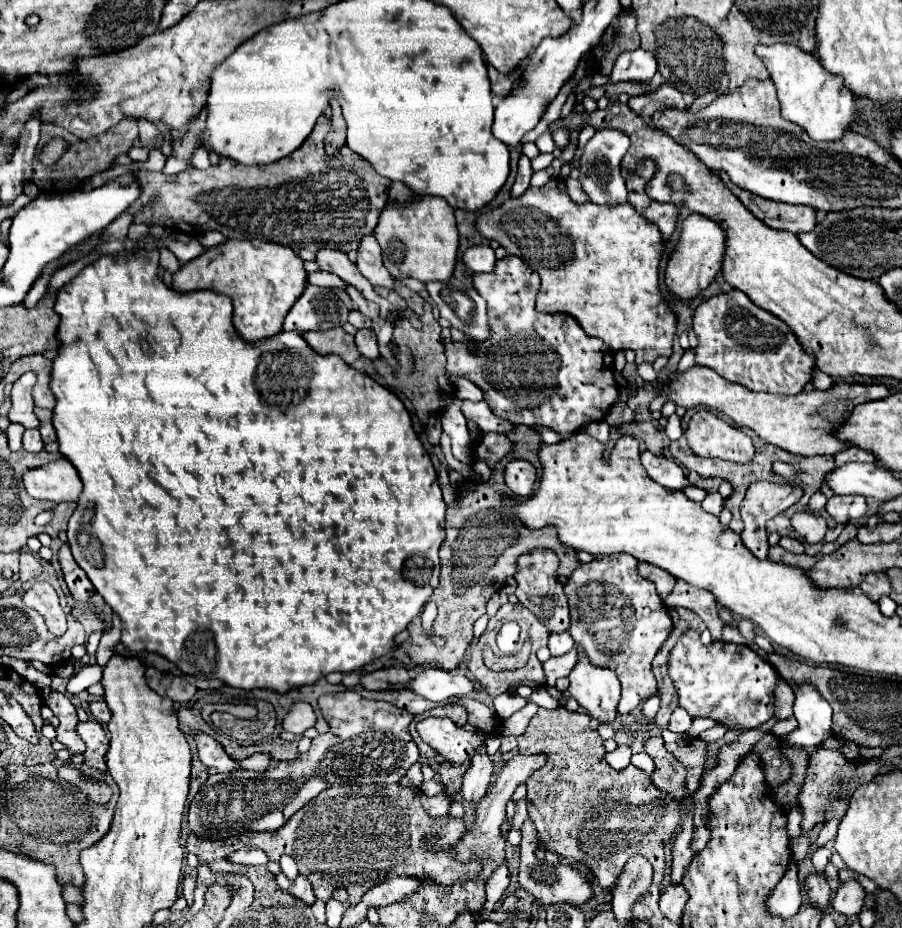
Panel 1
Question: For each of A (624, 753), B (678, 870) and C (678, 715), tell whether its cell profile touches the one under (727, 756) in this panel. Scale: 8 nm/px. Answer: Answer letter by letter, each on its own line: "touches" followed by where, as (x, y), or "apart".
A: apart
B: touches (694, 819)
C: apart

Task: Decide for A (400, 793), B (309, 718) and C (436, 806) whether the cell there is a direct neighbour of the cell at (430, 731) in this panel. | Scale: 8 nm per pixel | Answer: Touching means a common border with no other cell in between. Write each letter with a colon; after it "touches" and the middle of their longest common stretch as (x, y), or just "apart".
A: apart
B: apart
C: apart

